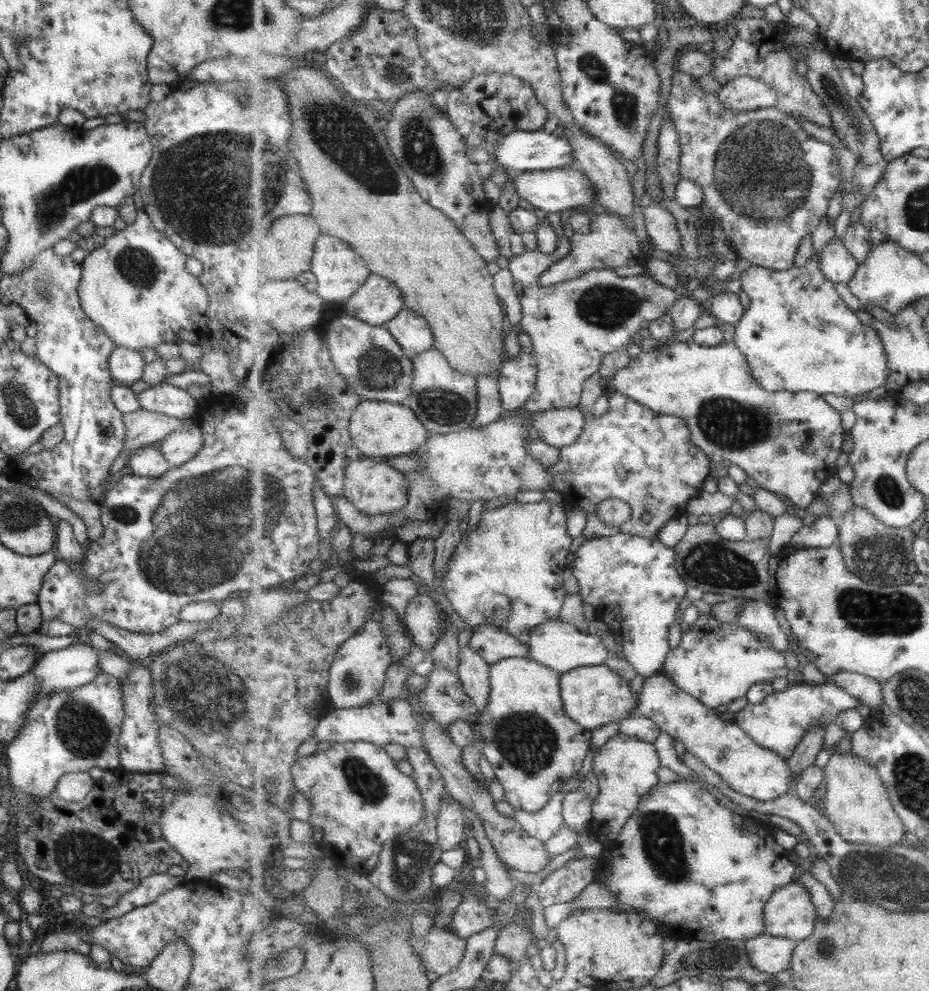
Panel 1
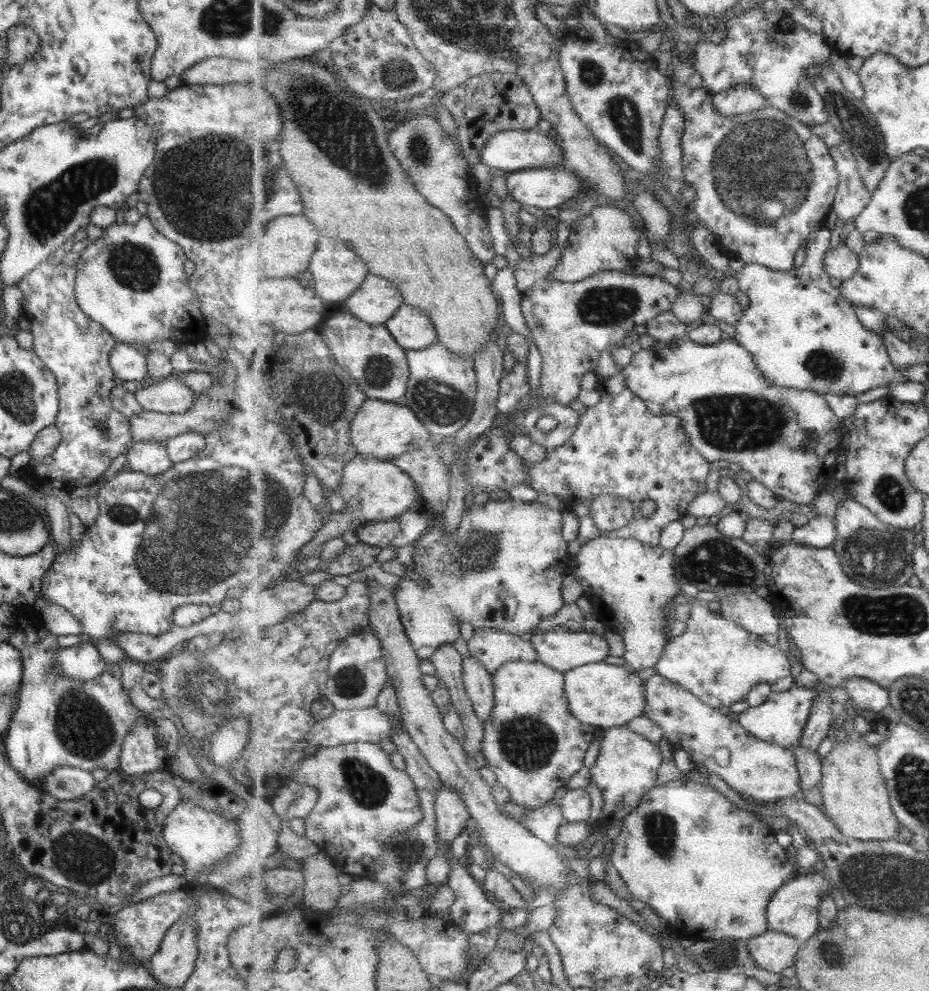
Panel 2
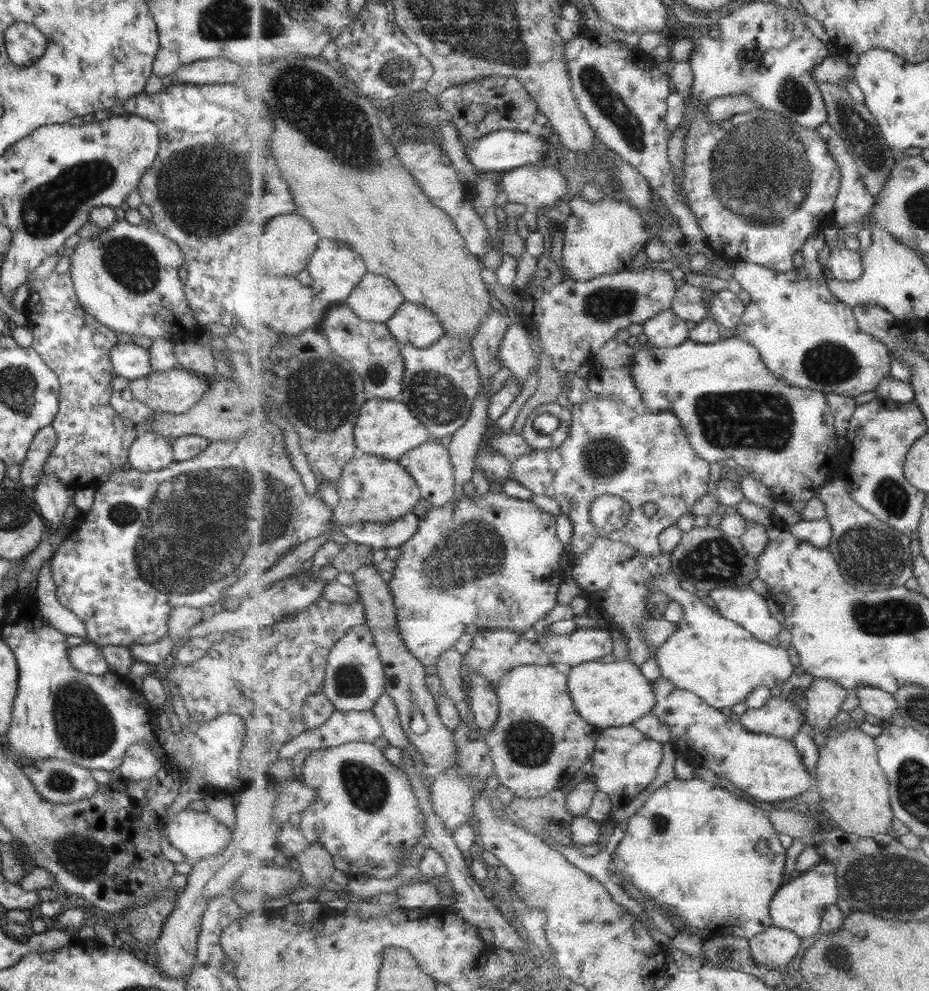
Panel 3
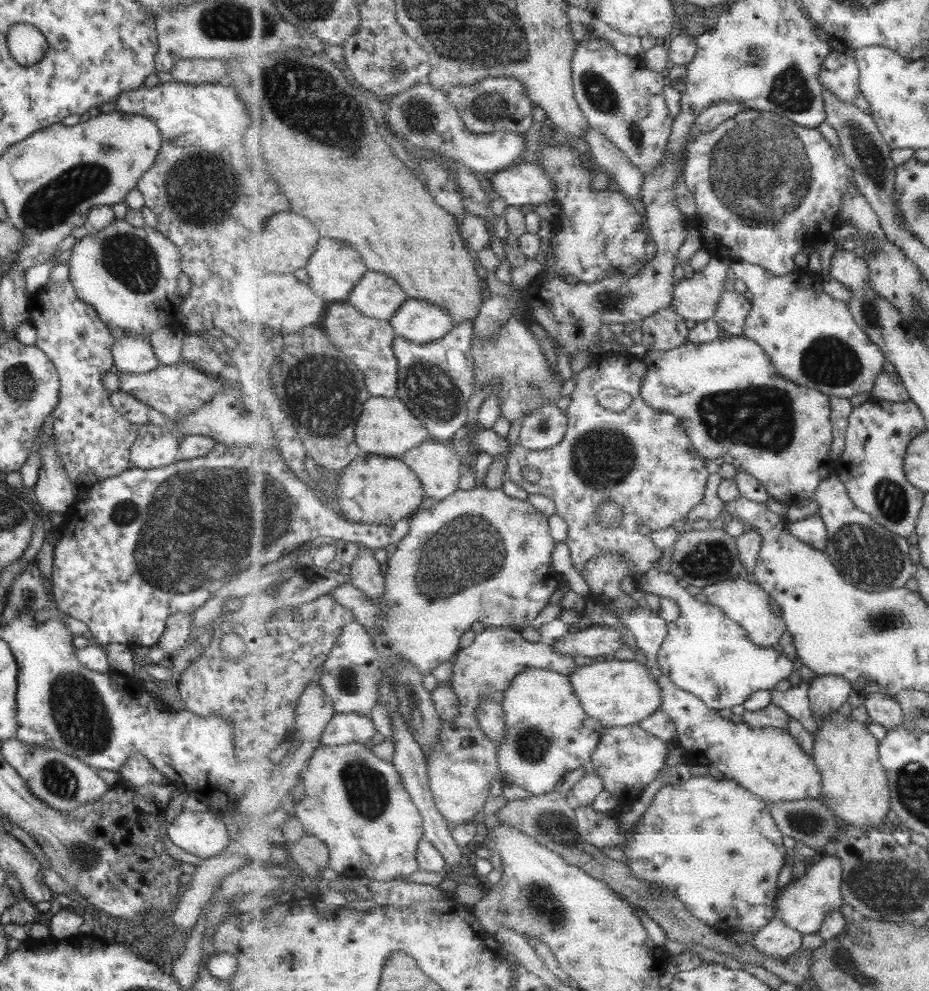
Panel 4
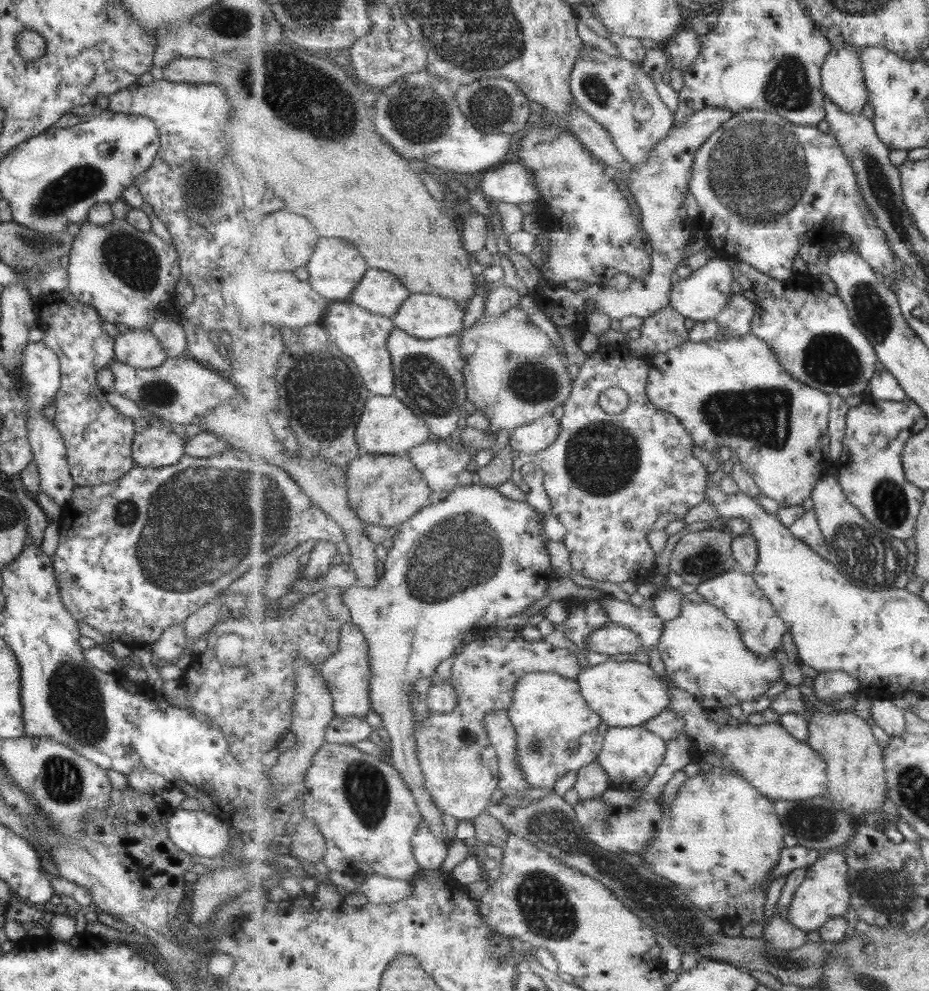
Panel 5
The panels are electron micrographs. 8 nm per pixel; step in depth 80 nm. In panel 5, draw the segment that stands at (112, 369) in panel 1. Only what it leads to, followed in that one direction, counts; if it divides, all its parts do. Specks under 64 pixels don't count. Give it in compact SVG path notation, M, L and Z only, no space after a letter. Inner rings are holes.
M129 329L125 334L118 334L114 338L113 352L117 362L142 369L153 369L167 359L165 350L150 330Z

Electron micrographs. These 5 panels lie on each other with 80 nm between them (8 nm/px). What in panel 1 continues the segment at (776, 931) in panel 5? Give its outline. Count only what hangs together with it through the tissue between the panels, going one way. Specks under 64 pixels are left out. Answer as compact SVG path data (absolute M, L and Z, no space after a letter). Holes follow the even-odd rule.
M769 934L749 939L746 949L751 962L763 972L775 975L791 968L797 942Z

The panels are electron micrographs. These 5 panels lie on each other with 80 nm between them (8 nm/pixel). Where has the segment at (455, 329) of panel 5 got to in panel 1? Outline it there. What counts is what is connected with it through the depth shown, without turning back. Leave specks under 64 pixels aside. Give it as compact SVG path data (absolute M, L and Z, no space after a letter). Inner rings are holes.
M407 306L399 316L387 322L385 328L391 332L405 352L416 355L435 348L435 338L428 321Z

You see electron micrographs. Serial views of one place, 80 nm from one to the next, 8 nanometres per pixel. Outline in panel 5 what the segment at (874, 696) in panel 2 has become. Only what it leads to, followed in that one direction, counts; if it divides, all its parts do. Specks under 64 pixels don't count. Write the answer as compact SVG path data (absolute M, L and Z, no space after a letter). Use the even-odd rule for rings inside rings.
M873 698L872 719L889 736L903 736L905 732L905 708L895 699Z

